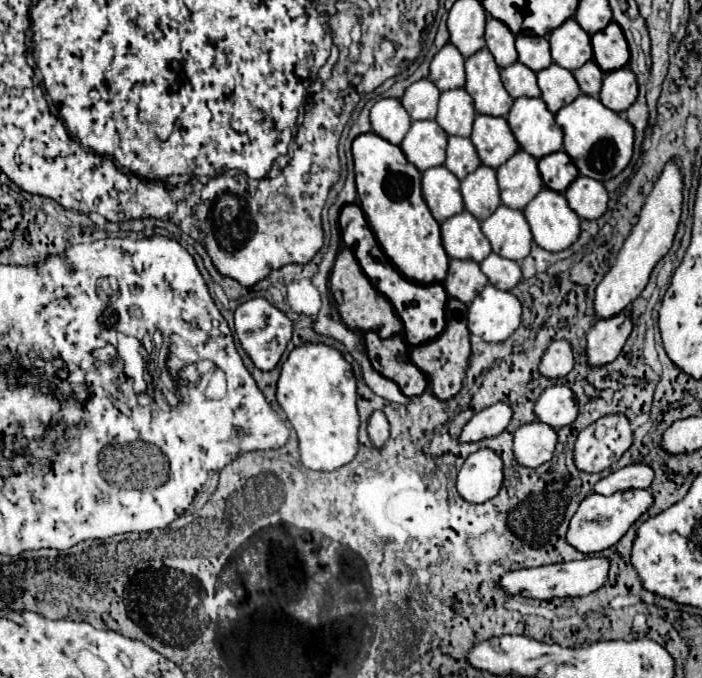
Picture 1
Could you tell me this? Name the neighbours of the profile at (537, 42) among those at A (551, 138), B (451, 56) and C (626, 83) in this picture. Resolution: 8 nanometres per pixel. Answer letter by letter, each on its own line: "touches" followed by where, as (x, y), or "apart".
A: apart
B: apart
C: apart

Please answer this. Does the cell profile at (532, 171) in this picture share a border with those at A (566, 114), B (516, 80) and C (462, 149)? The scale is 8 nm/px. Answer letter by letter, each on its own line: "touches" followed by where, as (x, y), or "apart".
A: apart
B: apart
C: apart

